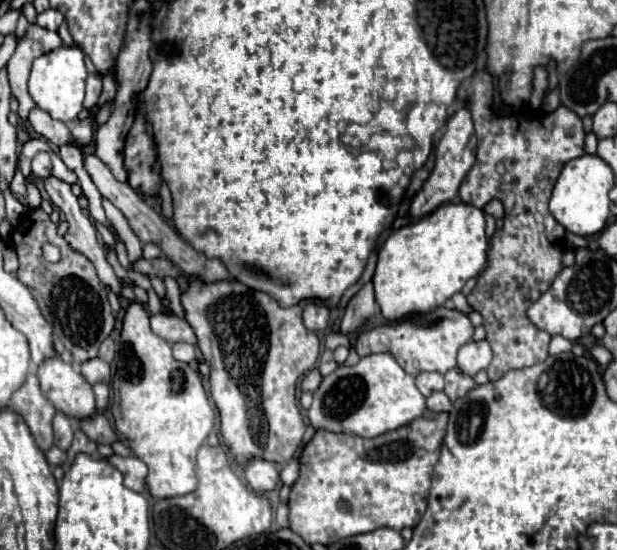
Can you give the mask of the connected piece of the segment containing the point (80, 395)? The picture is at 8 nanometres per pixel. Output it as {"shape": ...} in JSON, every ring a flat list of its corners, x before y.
{"shape":[[61,357,47,359,37,369,37,377,43,395,55,405,57,411,75,421,97,415,93,387,71,363,65,363]]}

